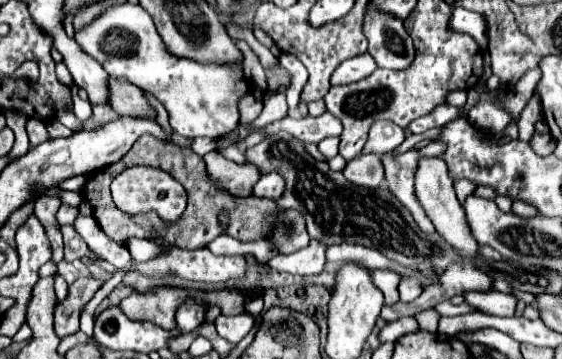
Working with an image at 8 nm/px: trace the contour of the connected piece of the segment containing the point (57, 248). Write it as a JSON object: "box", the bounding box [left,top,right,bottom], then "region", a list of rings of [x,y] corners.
{"box":[34,195,64,263],"region":[[[58,195],[40,197],[34,203],[34,215],[44,225],[48,239],[52,243],[52,261],[54,263],[60,263],[64,257],[64,243],[62,243],[62,235],[60,235],[58,223],[56,223],[56,211],[60,209],[60,205],[62,205],[62,199]]]}

